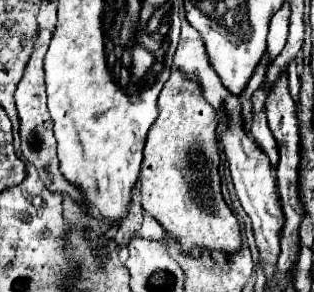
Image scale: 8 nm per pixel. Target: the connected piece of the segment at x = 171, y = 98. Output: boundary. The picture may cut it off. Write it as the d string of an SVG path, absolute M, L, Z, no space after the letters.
M175 67L171 69L171 77L165 83L159 101L157 101L159 117L149 129L145 151L143 151L143 163L141 163L141 207L153 215L169 233L175 237L183 249L183 253L189 253L189 247L199 247L205 251L221 251L221 253L233 253L241 247L239 237L239 223L233 215L233 211L227 207L227 203L221 197L219 187L219 173L217 167L221 163L217 141L215 141L215 109L205 101L201 87L183 77L181 71Z

